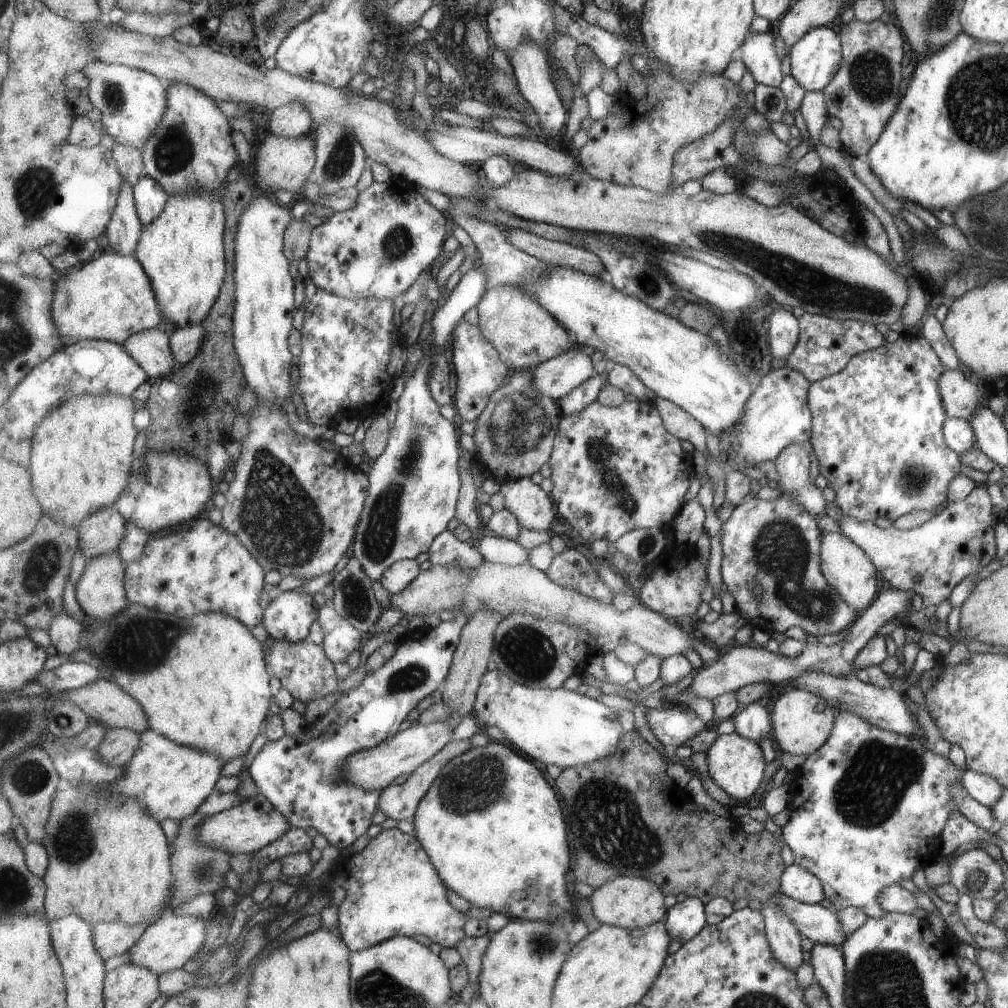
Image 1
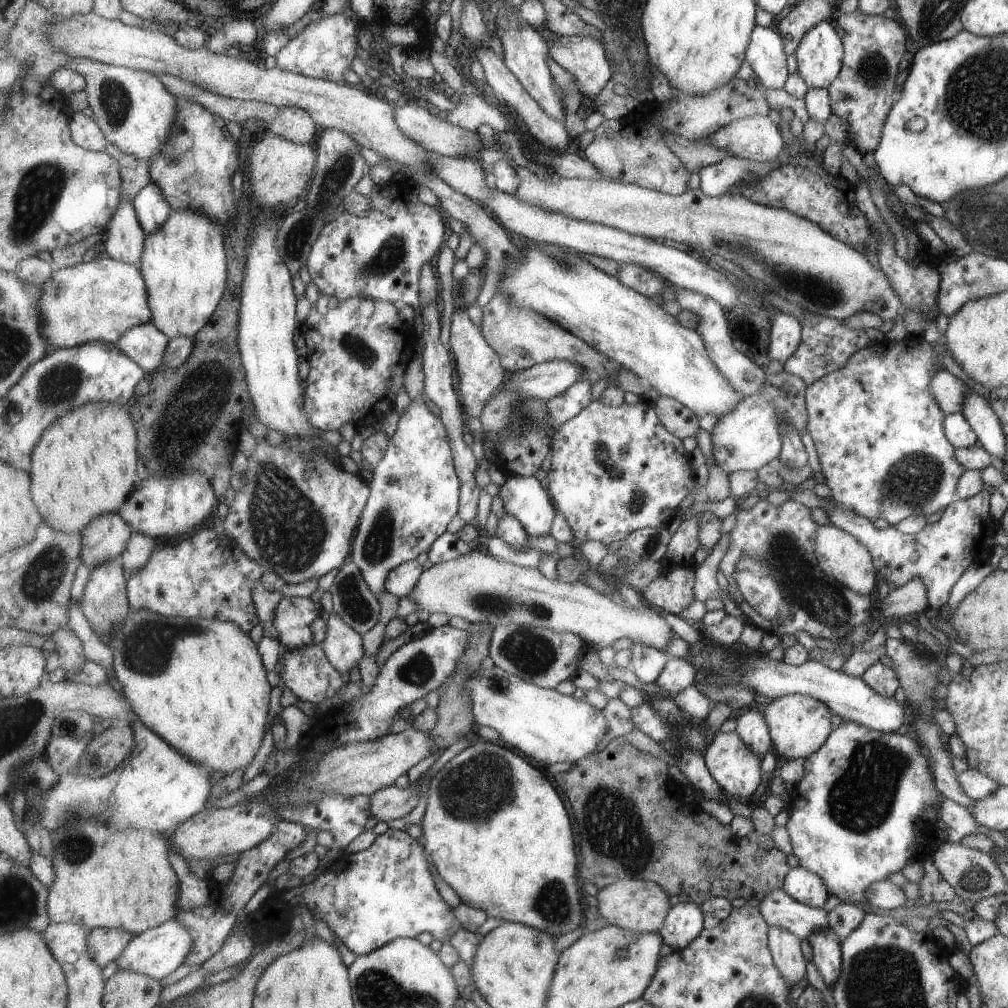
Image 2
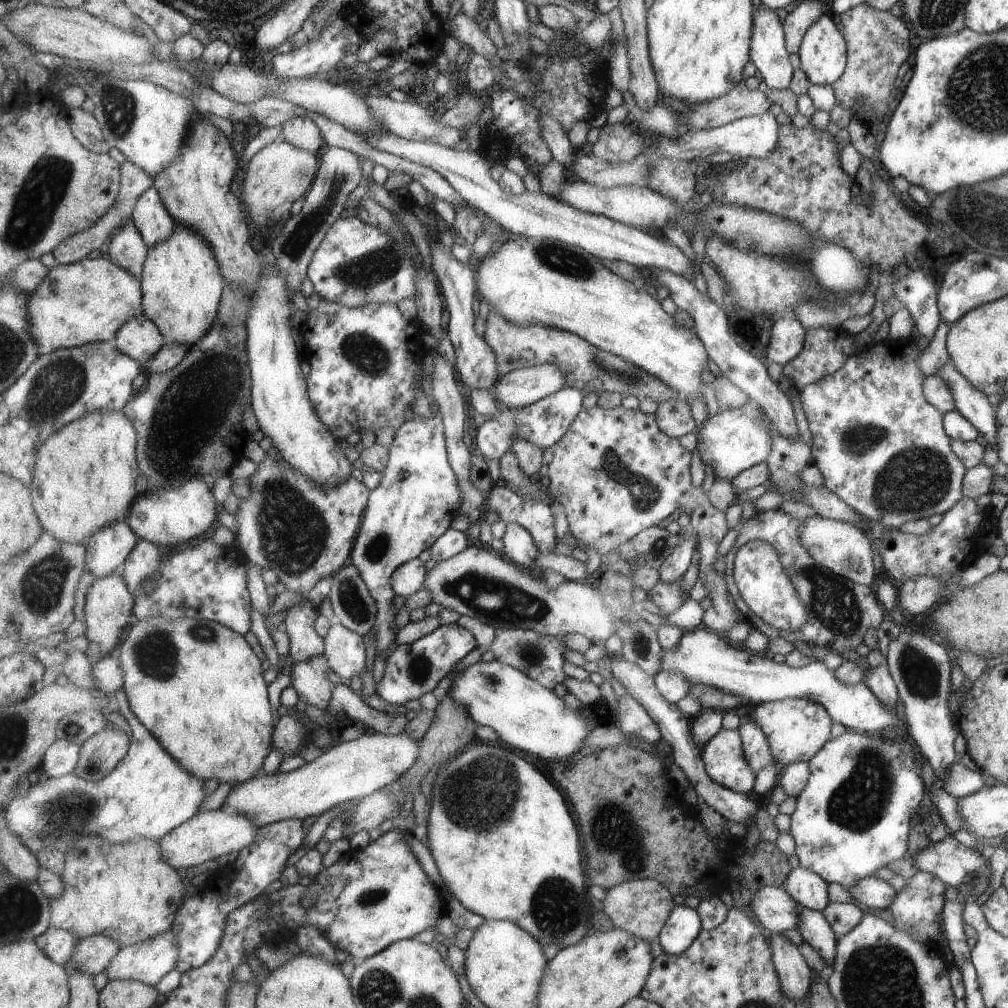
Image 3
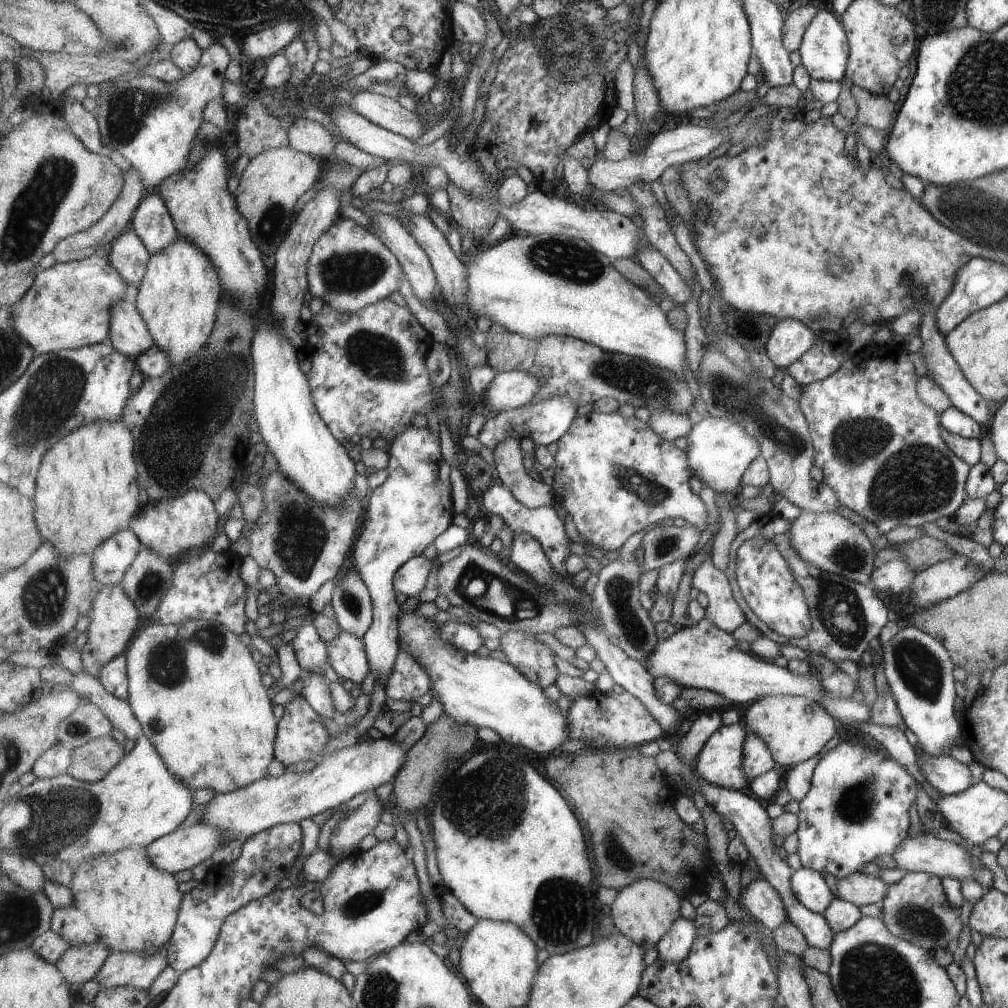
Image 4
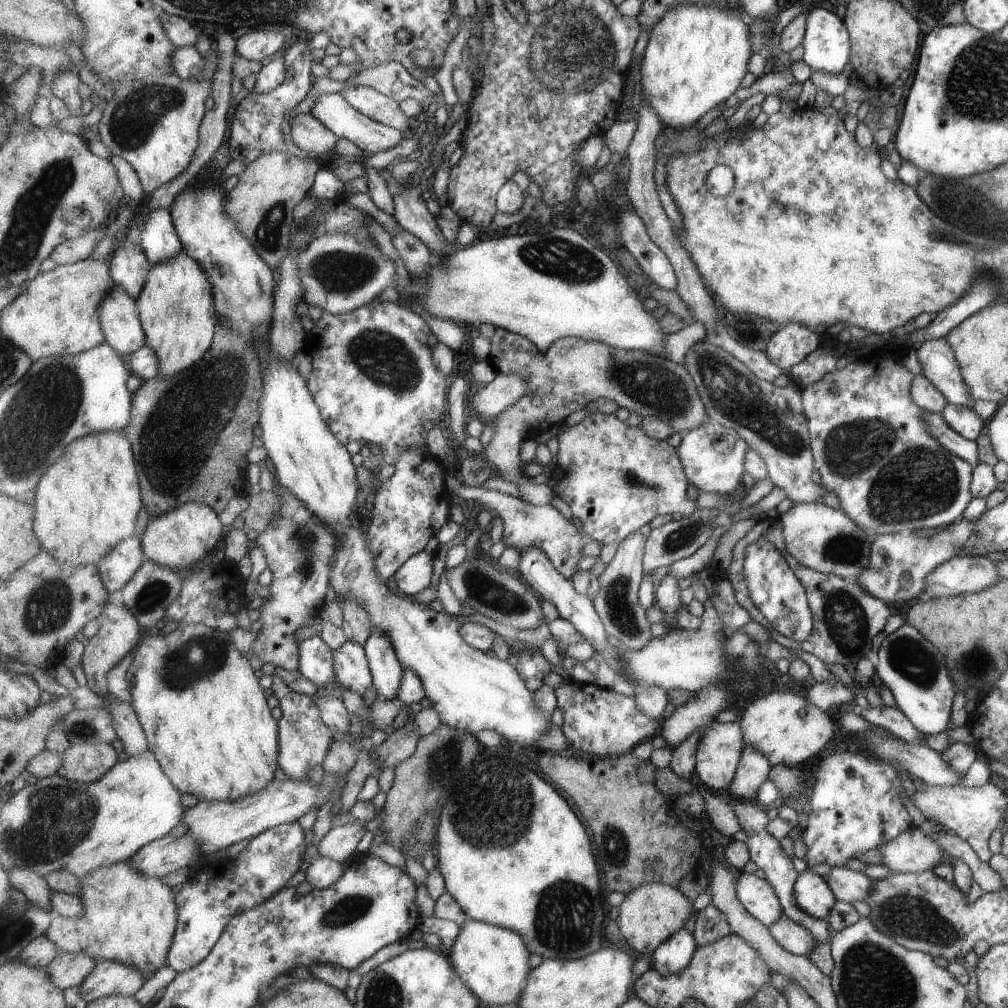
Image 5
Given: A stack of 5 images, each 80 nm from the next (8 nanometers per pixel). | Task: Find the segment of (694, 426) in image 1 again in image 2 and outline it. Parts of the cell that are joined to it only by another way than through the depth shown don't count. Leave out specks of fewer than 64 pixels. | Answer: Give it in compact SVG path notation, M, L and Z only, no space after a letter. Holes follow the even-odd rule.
M661 396L656 401L656 411L671 434L681 440L697 436L700 416L676 398Z

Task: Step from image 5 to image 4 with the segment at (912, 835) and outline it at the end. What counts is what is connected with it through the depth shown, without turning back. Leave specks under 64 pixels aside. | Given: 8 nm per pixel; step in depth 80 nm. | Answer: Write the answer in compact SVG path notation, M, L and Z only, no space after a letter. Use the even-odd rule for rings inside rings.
M917 834L902 840L896 851L892 852L896 868L903 868L906 872L927 873L936 877L948 876L959 882L964 878L972 878L971 856L961 845L935 838L928 834Z

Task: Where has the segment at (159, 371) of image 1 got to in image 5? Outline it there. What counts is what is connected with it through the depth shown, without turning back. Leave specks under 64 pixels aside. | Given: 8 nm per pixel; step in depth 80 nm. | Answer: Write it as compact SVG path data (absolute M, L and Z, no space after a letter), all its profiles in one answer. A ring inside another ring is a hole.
M120 285L102 300L98 308L106 342L124 356L145 346L145 331L136 300Z

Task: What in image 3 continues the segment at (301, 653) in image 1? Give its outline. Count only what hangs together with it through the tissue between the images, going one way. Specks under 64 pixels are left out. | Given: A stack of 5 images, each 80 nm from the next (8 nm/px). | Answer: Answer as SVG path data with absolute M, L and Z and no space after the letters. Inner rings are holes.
M317 655L308 661L294 662L292 677L299 701L304 704L311 704L321 710L328 710L332 699L333 684L327 674L331 668L328 666L327 657Z

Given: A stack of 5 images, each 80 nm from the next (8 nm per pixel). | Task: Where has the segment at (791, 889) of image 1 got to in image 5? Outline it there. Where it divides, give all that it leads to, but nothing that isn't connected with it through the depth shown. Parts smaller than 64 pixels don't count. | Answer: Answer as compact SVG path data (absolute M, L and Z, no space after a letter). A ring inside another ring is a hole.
M810 871L800 872L794 880L794 902L809 916L826 920L830 908L837 902L827 880Z

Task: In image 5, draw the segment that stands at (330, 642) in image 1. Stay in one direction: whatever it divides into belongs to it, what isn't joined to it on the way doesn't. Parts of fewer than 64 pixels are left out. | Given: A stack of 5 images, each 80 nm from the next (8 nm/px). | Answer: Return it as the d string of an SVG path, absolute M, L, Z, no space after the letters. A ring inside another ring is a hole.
M348 642L334 652L336 680L343 690L350 690L363 696L374 684L372 670L362 644Z

